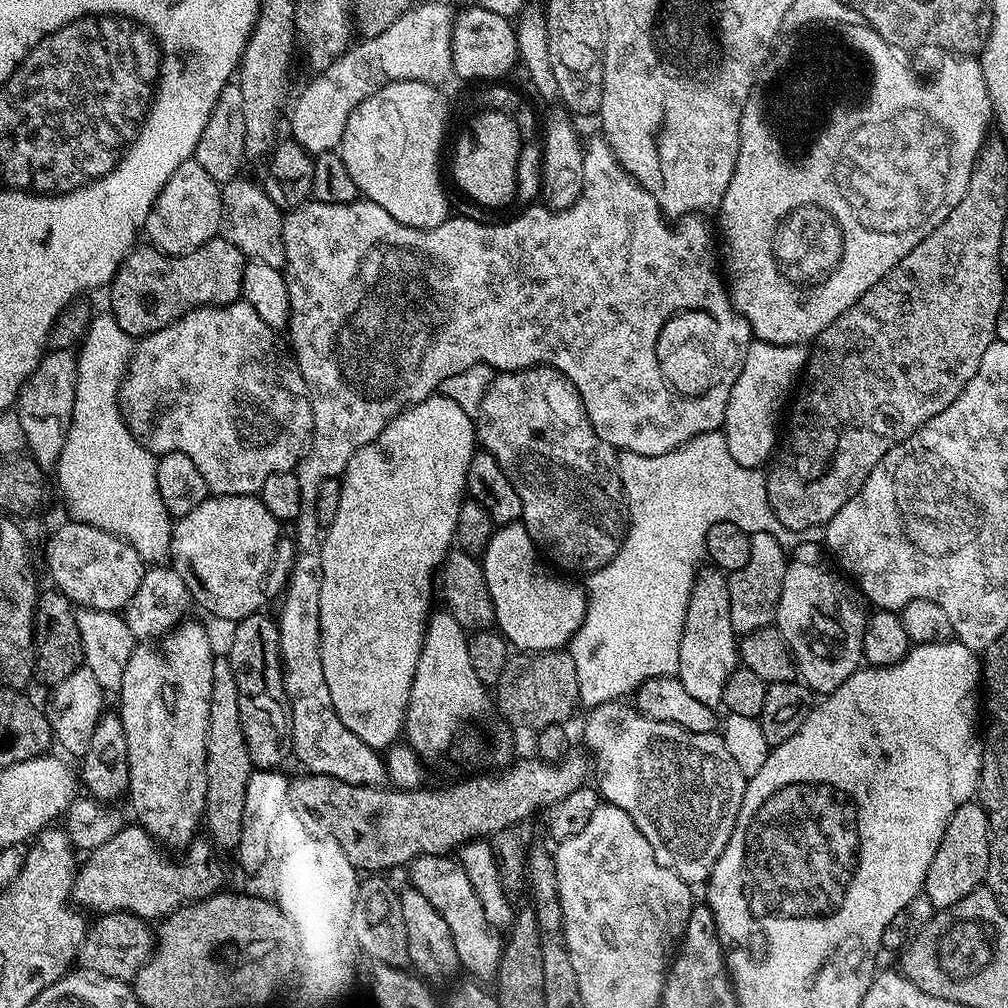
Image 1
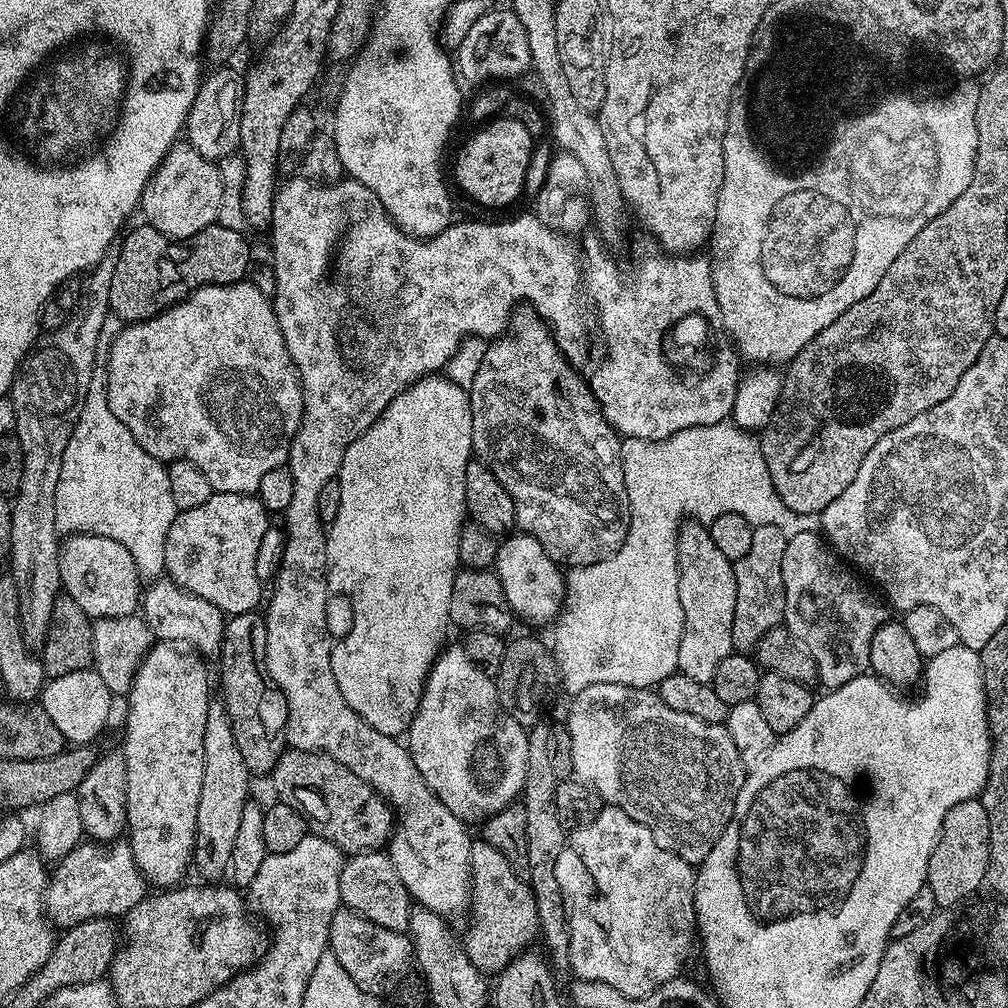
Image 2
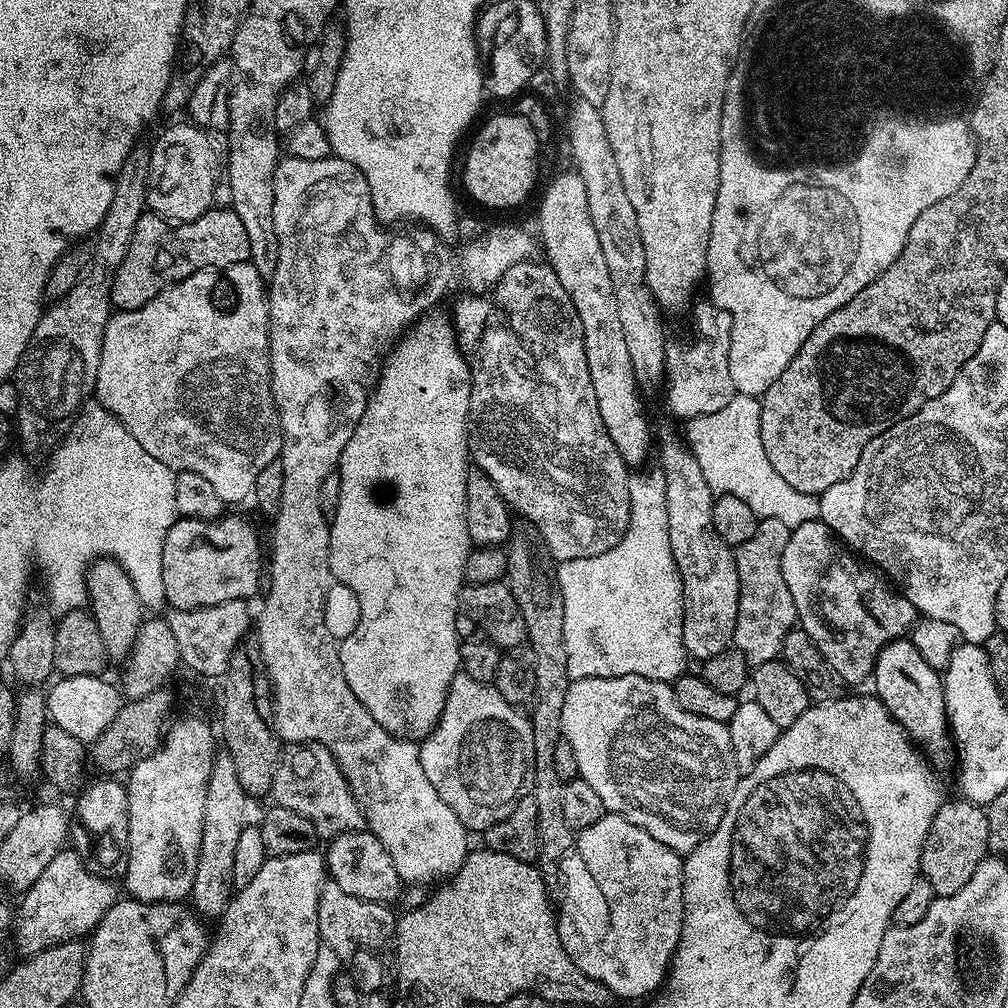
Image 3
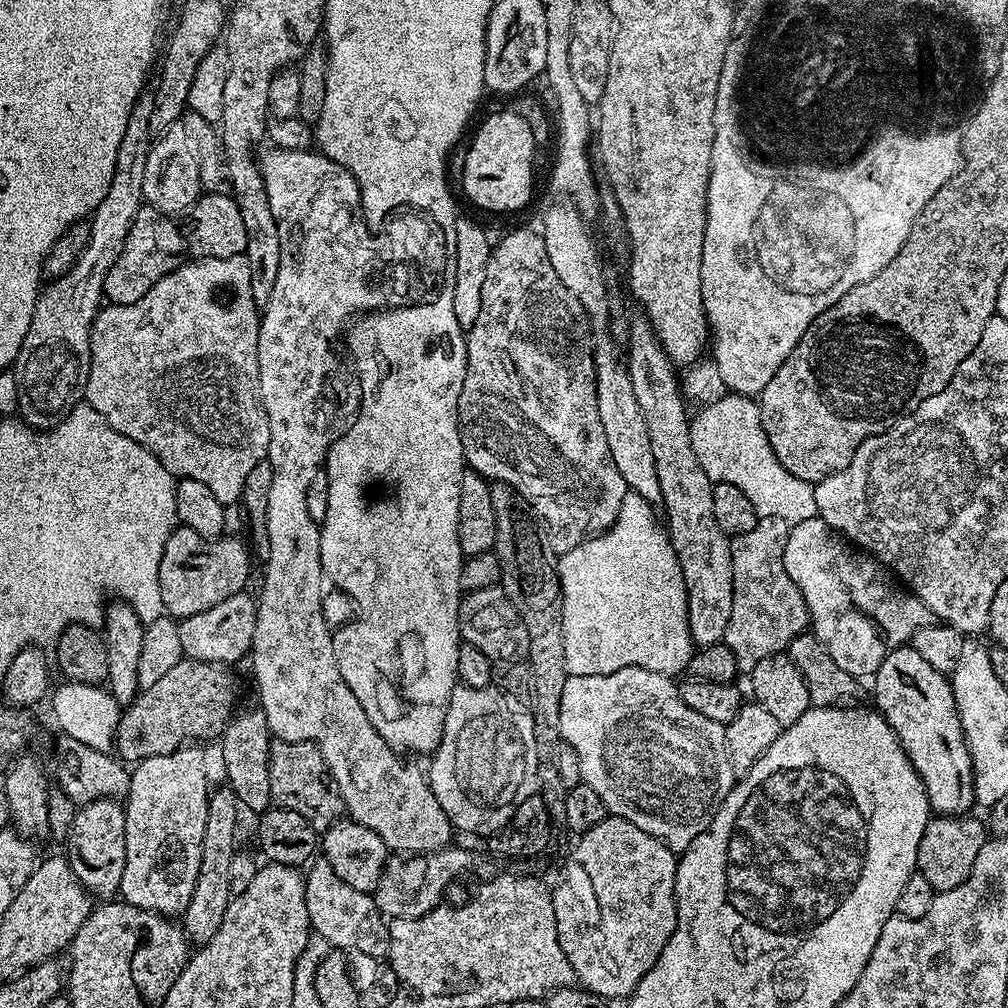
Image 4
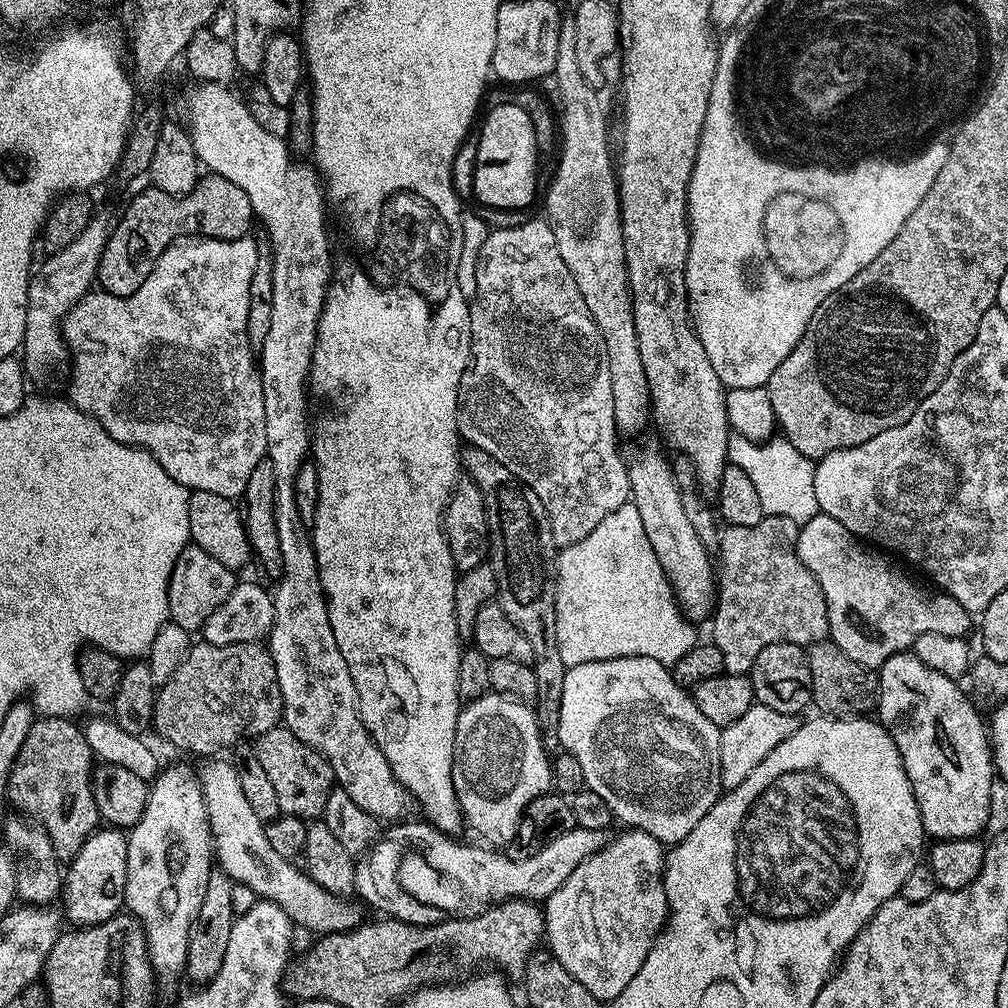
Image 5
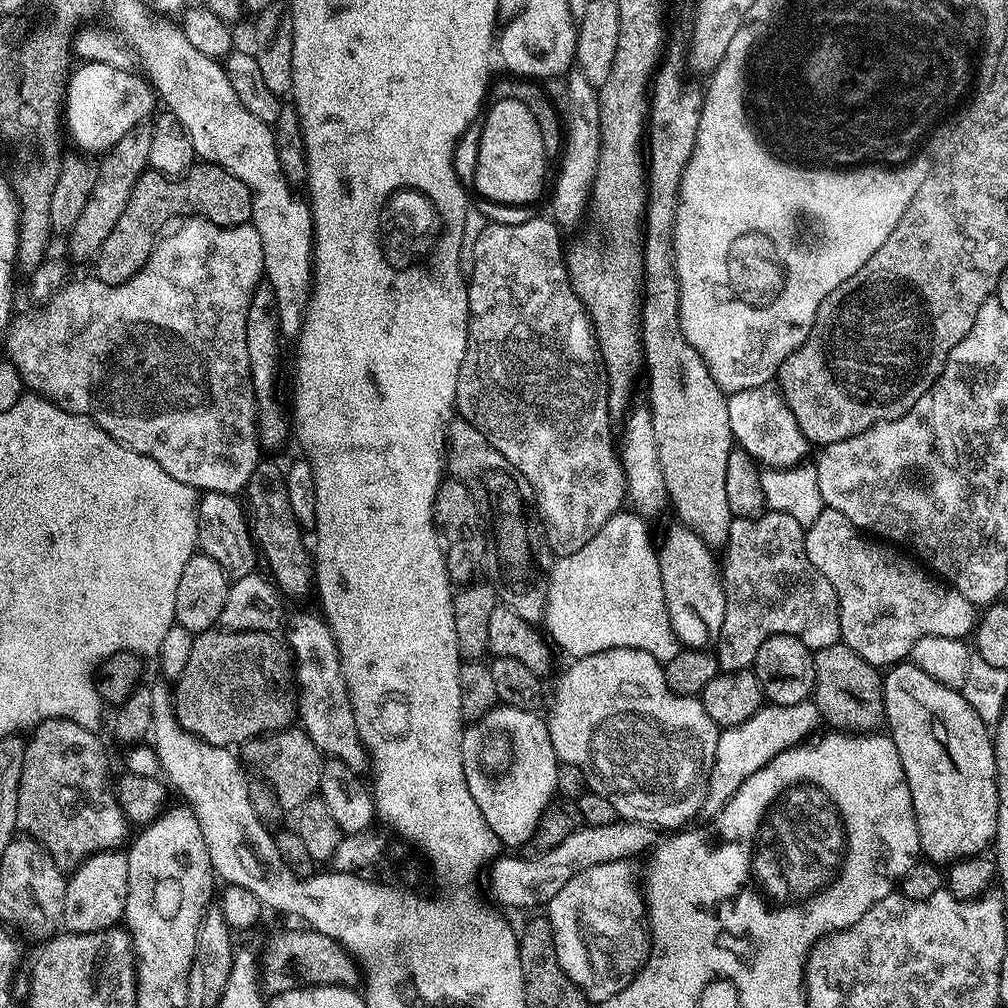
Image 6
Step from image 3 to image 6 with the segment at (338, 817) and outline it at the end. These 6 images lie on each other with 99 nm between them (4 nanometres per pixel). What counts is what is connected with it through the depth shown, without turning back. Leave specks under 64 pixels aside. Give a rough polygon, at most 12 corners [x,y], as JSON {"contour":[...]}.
{"contour":[[304,733],[255,736],[238,756],[286,810],[322,784],[322,753]]}

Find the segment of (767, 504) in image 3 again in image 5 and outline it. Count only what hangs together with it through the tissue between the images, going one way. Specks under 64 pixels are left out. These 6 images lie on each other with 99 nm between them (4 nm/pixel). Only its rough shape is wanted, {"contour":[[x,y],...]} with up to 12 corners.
{"contour":[[732,434],[731,464],[750,474],[764,515],[820,511],[815,463],[789,440]]}

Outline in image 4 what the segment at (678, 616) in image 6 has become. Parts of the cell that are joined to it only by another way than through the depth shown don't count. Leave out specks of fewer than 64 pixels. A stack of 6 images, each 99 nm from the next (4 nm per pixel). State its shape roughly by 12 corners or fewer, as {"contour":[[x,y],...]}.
{"contour":[[572,202],[544,212],[550,266],[582,302],[618,474],[661,503],[646,418],[608,328],[608,280]]}

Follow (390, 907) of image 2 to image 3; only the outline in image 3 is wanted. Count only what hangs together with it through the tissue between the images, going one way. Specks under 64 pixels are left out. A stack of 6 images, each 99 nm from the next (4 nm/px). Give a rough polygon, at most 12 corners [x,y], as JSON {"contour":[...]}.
{"contour":[[367,830],[331,837],[327,875],[347,896],[386,905],[400,875]]}

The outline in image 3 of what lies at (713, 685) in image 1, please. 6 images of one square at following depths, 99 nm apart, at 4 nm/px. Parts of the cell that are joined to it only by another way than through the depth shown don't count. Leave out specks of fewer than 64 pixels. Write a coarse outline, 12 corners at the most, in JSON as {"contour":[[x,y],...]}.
{"contour":[[681,443],[660,452],[685,653],[722,654],[738,622],[733,549]]}

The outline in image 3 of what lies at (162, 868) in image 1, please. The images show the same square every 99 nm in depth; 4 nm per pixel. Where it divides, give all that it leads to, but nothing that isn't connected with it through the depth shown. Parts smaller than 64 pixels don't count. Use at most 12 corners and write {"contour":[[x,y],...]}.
{"contour":[[74,850],[23,893],[14,944],[30,957],[95,932],[118,893]]}

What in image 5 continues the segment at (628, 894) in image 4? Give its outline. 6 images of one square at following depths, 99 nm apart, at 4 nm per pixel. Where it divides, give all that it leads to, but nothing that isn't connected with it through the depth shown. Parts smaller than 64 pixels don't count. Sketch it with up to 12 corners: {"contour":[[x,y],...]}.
{"contour":[[639,830],[542,904],[551,955],[601,1002],[668,923],[665,845]]}

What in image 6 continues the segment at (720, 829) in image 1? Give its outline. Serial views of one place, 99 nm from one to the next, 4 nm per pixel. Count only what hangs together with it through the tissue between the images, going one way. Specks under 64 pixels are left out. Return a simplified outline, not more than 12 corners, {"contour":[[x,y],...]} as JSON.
{"contour":[[646,650],[573,659],[546,716],[617,817],[683,829],[721,729]]}

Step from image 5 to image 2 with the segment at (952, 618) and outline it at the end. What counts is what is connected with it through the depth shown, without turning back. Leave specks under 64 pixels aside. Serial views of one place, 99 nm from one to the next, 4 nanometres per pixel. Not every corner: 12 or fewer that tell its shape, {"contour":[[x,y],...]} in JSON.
{"contour":[[819,531],[788,536],[783,623],[831,690],[890,608]]}

